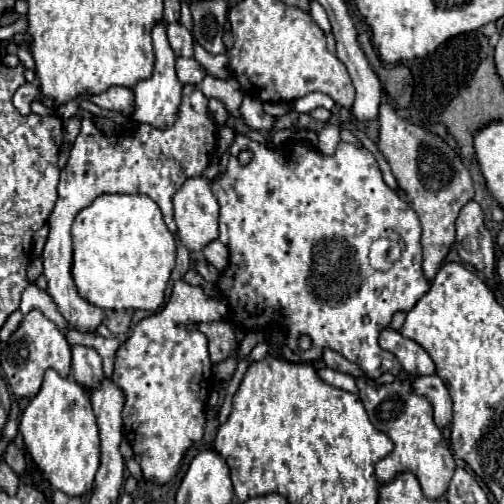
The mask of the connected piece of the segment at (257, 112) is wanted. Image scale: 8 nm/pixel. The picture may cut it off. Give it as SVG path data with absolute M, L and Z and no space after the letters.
M244 96L240 104L240 114L244 122L254 130L266 130L266 128L272 128L274 124L274 118L262 110L262 102L252 96Z

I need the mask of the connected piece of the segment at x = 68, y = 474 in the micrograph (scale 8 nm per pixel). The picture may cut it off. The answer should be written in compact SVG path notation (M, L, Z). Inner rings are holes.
M48 368L44 374L44 382L40 392L28 402L26 410L20 418L20 432L24 436L26 448L32 454L38 468L44 472L48 482L66 492L68 496L82 496L86 494L94 484L94 474L100 466L100 436L98 436L98 422L96 414L92 410L88 392L74 380L74 378L62 378L56 370Z

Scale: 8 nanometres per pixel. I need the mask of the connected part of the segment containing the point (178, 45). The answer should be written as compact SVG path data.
M180 22L168 24L168 42L176 56L192 56L194 54L192 32L186 26L182 26Z

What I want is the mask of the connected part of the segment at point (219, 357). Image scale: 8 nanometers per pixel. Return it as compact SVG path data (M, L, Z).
M226 320L200 324L198 328L208 338L208 348L210 348L210 360L212 360L212 363L218 364L218 362L222 362L232 356L234 332L232 332L232 328L230 328L230 324Z

